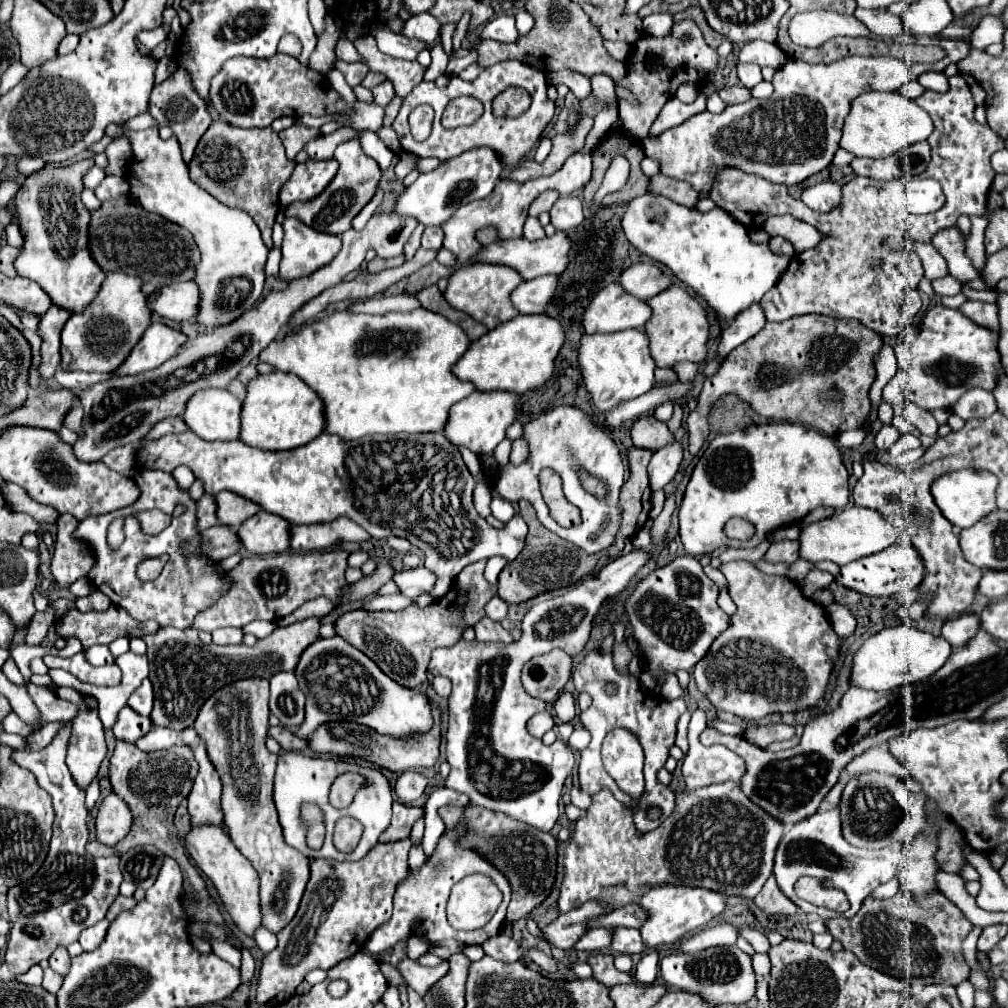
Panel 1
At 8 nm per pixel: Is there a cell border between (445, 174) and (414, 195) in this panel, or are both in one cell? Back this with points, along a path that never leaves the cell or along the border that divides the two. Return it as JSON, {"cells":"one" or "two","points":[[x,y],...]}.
{"cells":"one","points":[[434,194]]}

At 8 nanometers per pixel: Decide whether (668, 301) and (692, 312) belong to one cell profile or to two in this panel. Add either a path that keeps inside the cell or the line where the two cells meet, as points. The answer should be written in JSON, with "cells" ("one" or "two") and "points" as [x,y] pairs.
{"cells":"one","points":[[680,313]]}

